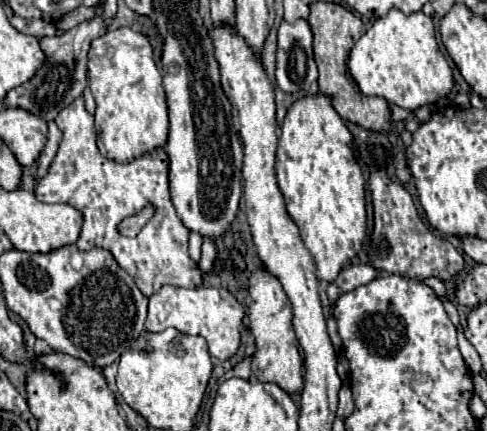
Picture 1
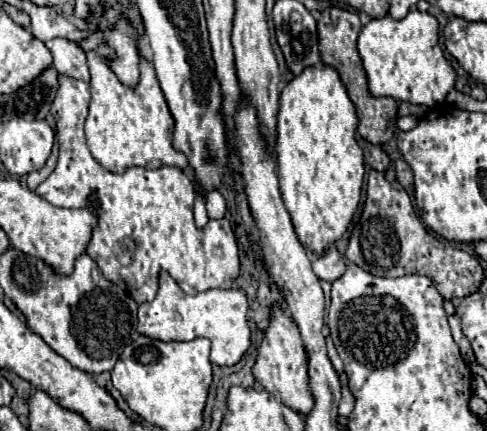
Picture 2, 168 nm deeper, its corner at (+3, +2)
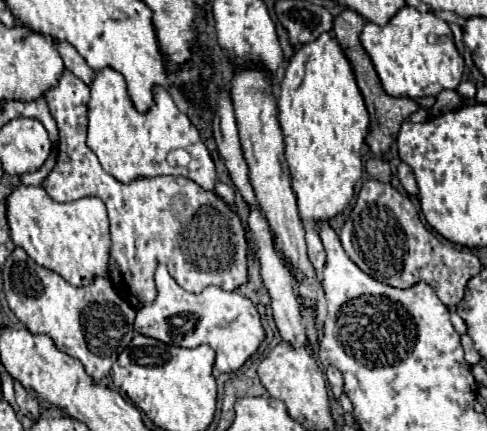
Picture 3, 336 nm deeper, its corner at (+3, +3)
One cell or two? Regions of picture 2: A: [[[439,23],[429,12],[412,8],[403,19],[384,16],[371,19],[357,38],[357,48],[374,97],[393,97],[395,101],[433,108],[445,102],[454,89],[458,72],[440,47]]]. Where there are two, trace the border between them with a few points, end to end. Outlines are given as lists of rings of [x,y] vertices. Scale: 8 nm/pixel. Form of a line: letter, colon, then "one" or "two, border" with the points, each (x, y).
A: one

